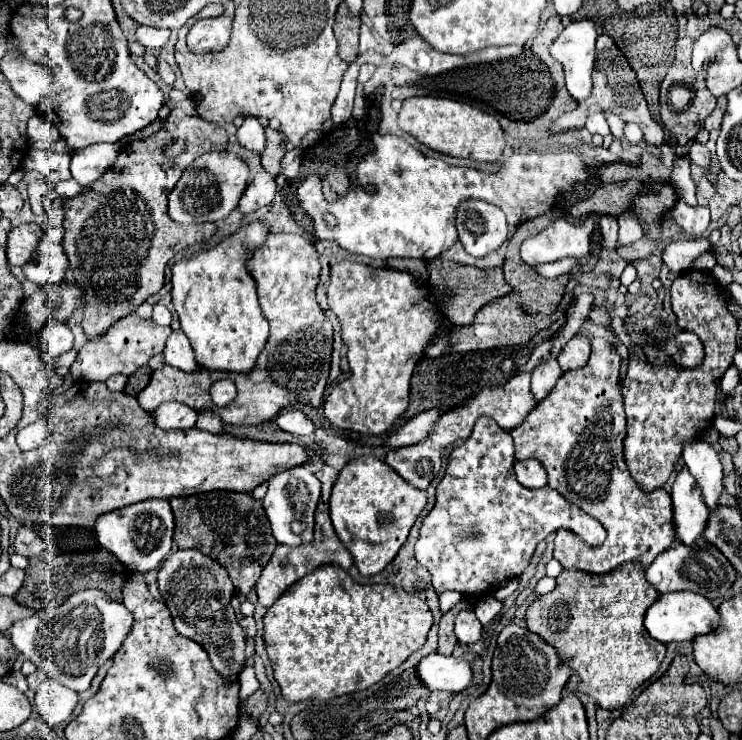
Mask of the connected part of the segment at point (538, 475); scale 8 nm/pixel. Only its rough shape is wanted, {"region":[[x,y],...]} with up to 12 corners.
{"region":[[536,459],[516,461],[516,479],[528,489],[546,487]]}

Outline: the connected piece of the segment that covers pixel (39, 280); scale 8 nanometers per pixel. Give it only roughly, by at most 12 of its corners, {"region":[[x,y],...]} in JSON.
{"region":[[50,227],[34,257],[22,267],[36,285],[60,285],[68,259],[60,239]]}

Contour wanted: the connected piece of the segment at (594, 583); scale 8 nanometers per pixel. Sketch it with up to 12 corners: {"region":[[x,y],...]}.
{"region":[[644,567],[564,569],[526,611],[578,675],[622,707],[660,667]]}

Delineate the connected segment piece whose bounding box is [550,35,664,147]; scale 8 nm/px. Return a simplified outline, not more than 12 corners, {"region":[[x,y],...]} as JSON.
{"region":[[608,35],[596,41],[594,89],[561,114],[550,135],[582,129],[594,111],[638,123],[650,147],[664,143],[636,73]]}

